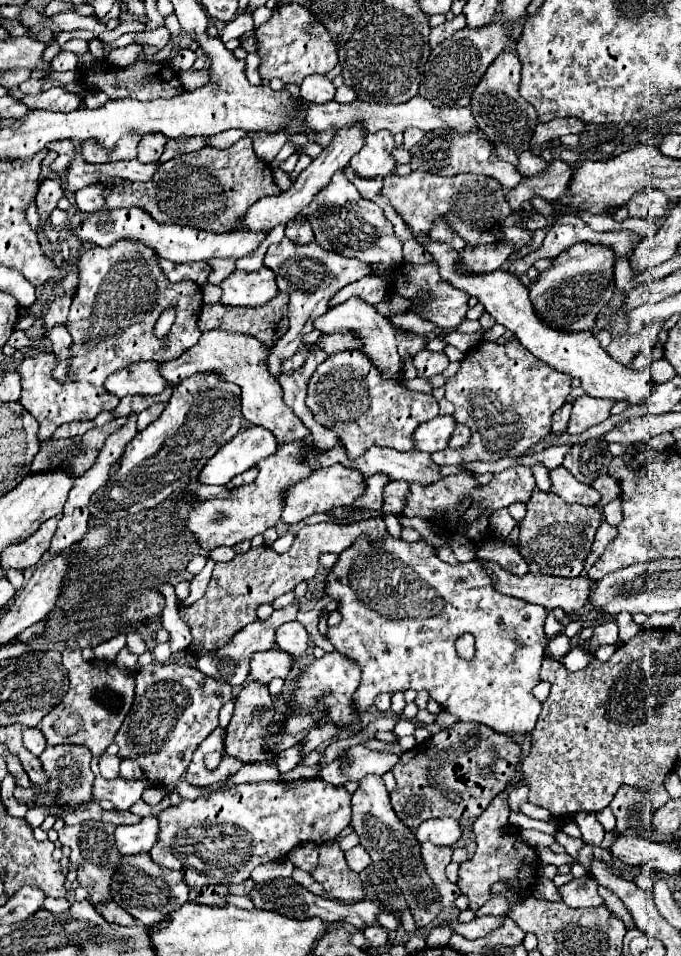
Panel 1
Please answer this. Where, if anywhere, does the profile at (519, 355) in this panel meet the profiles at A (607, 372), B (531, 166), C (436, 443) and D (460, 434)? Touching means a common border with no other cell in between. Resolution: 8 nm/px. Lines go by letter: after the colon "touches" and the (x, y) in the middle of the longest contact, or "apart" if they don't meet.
A: touches (541, 359)
B: apart
C: touches (439, 450)
D: touches (469, 438)

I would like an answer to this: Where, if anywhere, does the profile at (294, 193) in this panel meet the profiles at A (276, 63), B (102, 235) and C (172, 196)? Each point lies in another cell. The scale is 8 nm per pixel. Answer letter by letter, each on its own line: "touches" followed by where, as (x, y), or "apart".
A: apart
B: touches (254, 231)
C: touches (254, 203)

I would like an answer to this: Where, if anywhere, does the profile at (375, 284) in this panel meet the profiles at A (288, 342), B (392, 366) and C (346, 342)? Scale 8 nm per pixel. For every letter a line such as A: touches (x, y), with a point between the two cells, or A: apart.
A: touches (356, 281)
B: touches (350, 297)
C: apart

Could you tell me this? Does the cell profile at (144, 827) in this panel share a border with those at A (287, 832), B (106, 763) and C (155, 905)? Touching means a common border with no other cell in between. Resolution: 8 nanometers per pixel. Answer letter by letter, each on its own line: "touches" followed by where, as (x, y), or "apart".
A: touches (158, 833)
B: apart
C: touches (135, 855)

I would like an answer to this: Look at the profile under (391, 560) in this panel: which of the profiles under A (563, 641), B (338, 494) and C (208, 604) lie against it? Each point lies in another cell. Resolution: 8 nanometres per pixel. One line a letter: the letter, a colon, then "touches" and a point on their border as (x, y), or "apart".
A: touches (546, 646)
B: apart
C: touches (367, 539)

